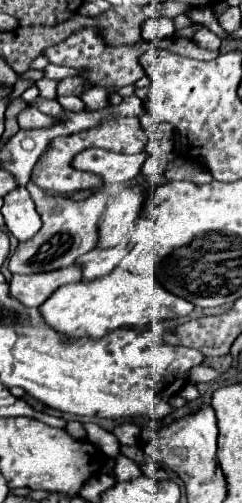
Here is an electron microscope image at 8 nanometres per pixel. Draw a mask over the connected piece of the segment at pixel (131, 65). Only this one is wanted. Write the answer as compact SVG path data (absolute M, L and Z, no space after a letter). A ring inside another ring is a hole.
M85 28L85 30L69 36L65 42L51 46L49 50L43 52L43 56L47 56L51 64L87 68L89 72L85 74L85 78L89 78L95 86L111 86L113 90L119 90L121 86L135 84L139 78L145 76L143 66L139 64L139 58L145 52L147 52L147 42L133 44L133 46L107 46L107 44L103 46L103 40L99 38L99 34L93 28L91 30Z

